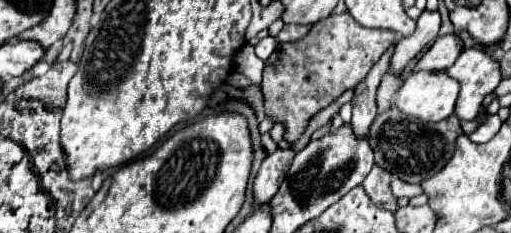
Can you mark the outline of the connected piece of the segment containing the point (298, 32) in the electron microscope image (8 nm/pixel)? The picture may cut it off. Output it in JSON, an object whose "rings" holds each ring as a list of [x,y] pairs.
{"rings":[[[285,25],[285,27],[281,29],[281,33],[277,35],[277,39],[279,39],[281,43],[299,41],[299,39],[303,39],[303,37],[307,35],[307,31],[311,31],[311,27],[313,27],[313,25],[299,25],[299,27],[295,27],[295,25]]]}

